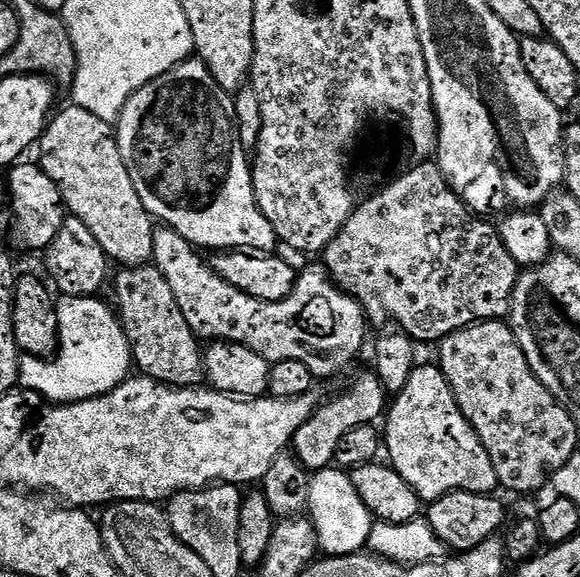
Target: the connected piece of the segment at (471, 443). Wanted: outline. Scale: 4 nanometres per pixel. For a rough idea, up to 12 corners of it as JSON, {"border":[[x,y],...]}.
{"border":[[417,364],[383,434],[421,502],[495,494],[494,463],[435,364]]}

